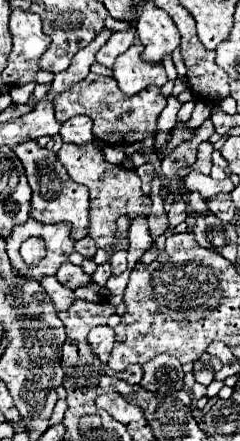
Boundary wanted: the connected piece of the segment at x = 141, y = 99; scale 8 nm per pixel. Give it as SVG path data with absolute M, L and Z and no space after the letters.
M90 73L86 79L54 99L56 119L60 123L68 121L74 115L88 115L94 121L94 137L106 145L130 145L152 137L156 133L156 119L164 107L166 97L160 93L158 87L146 87L144 91L126 97L114 77L102 77L94 73Z

